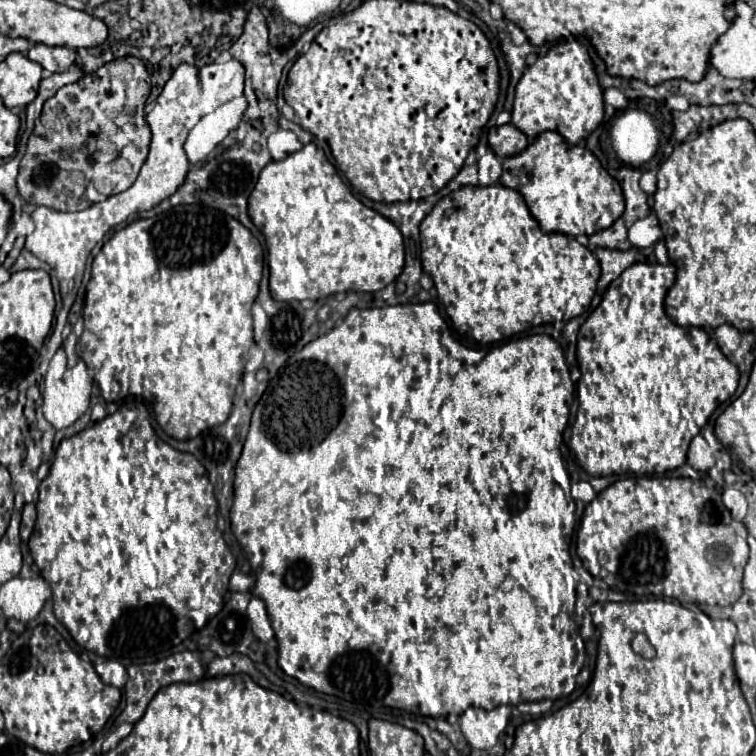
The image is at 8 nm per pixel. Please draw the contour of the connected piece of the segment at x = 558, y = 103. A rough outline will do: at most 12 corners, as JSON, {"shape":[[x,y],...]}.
{"shape":[[580,41],[550,47],[518,87],[512,123],[534,141],[586,139],[604,119]]}

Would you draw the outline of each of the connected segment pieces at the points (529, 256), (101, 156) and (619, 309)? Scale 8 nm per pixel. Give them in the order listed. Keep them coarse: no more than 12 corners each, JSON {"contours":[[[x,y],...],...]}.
{"contours":[[[466,185],[420,223],[422,269],[480,343],[567,322],[600,263],[522,195]],[[114,59],[44,103],[18,175],[80,211],[148,157],[150,75]],[[636,263],[578,331],[569,447],[662,475],[738,387]]]}

